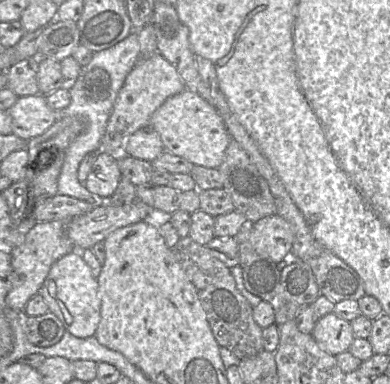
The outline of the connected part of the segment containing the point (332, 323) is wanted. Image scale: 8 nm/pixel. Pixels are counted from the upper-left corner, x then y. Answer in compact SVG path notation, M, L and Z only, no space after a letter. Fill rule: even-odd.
M334 313L318 319L311 335L324 351L333 356L348 351L355 339L350 322Z

